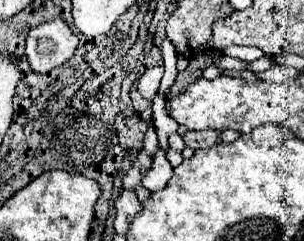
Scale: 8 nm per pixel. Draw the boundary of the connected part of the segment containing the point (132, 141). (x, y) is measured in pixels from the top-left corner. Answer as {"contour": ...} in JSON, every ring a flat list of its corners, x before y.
{"contour":[[118,116,116,132,120,138,120,146,126,152,140,152,144,148,146,128,148,124,138,116]]}

